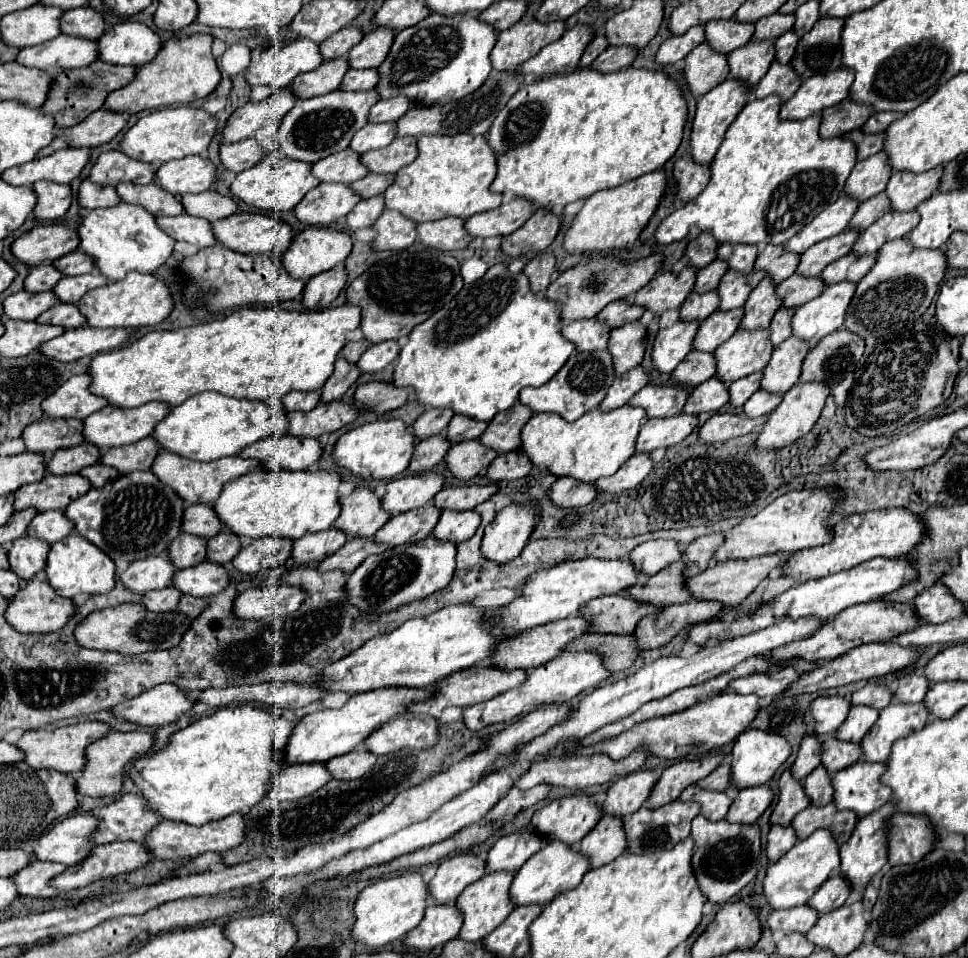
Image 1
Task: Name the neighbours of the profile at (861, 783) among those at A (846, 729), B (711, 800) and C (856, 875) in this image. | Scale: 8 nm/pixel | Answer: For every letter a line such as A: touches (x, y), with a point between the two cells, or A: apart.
A: apart
B: apart
C: touches (875, 809)

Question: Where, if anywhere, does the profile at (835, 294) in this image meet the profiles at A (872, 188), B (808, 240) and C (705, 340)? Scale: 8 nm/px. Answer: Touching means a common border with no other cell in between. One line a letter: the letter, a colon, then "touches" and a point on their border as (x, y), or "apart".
A: apart
B: apart
C: apart

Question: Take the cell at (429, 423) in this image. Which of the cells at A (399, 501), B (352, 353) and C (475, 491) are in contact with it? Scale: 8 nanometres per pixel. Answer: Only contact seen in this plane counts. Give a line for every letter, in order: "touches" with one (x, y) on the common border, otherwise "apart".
A: apart
B: apart
C: apart

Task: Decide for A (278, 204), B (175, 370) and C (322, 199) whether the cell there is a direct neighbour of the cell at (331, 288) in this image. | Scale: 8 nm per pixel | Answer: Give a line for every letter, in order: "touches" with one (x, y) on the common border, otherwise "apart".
A: apart
B: touches (317, 310)
C: apart

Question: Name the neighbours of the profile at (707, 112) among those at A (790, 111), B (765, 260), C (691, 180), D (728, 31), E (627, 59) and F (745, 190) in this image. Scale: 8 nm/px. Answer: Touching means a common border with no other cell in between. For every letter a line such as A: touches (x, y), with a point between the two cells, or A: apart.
A: apart
B: apart
C: touches (697, 161)
D: apart
E: apart
F: touches (728, 128)

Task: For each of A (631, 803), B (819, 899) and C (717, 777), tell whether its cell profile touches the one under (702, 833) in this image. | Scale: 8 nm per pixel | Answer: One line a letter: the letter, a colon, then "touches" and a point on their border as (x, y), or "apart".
A: apart
B: apart
C: apart

